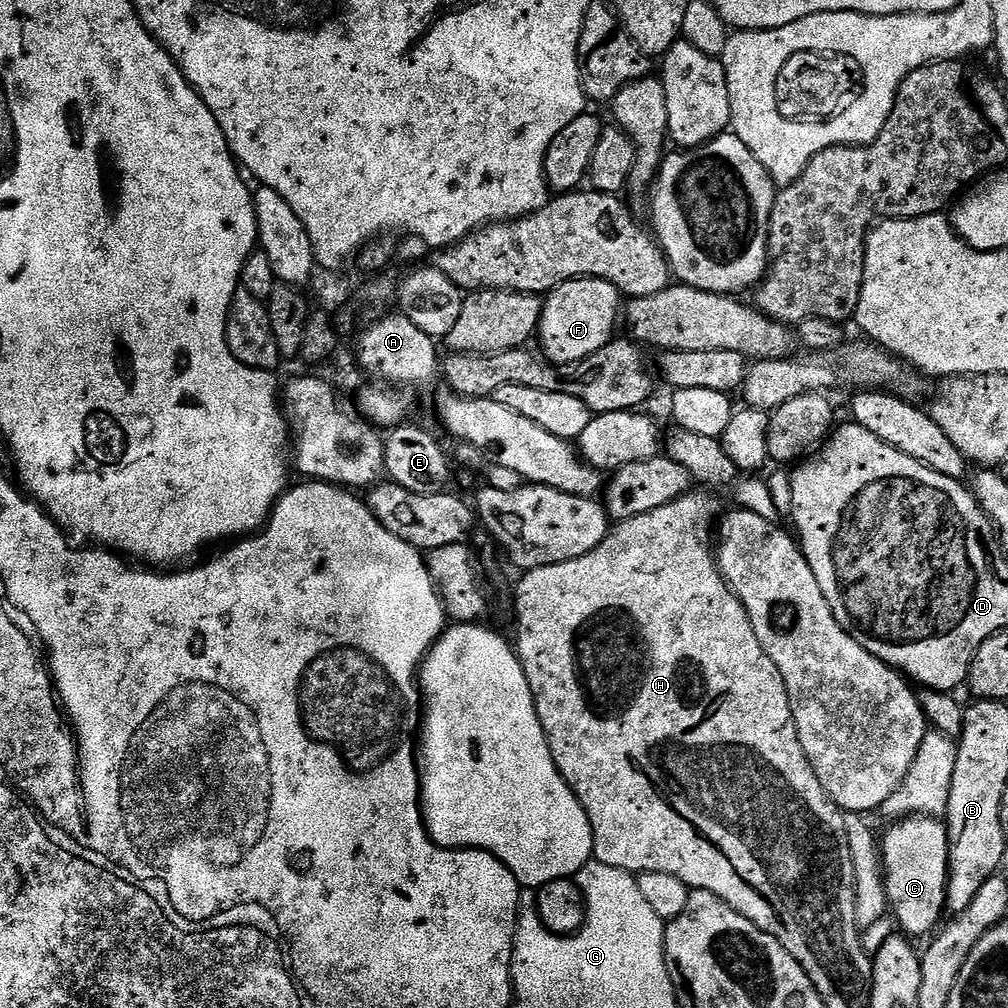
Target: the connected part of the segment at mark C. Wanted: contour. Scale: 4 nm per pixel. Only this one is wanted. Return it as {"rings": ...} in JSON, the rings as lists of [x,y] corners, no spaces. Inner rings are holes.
{"rings":[[[914,816],[905,818],[891,825],[885,836],[882,836],[882,857],[885,890],[891,911],[896,911],[896,920],[905,928],[909,937],[924,936],[932,927],[941,923],[940,915],[946,912],[948,895],[948,829],[939,819],[931,816]]]}

